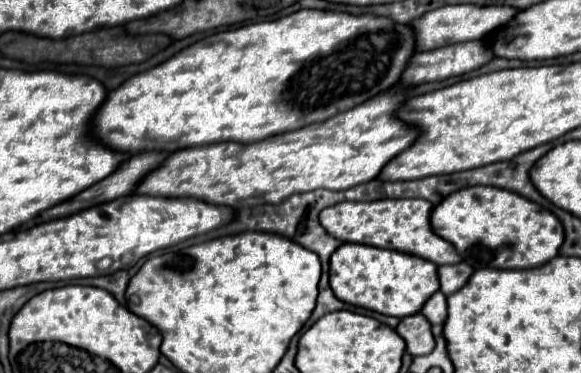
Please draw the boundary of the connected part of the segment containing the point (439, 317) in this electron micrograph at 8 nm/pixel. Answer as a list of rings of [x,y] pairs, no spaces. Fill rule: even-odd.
[[[442,291],[434,293],[426,305],[422,307],[422,315],[426,315],[426,319],[432,323],[432,325],[442,325],[446,321],[446,315],[448,315],[448,303],[446,303],[446,295]]]

